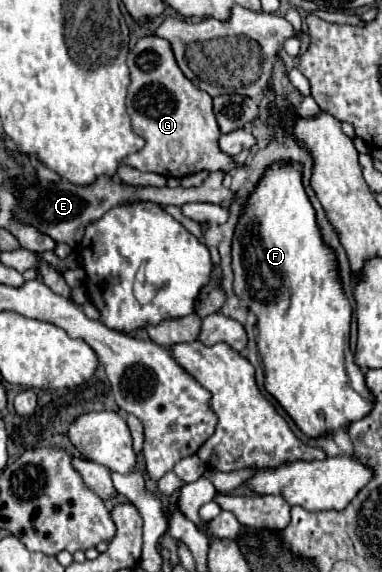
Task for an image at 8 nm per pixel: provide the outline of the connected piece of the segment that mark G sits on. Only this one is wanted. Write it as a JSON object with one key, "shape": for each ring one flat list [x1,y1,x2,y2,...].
{"shape":[[146,36,136,42,128,54,130,86,126,108,132,118,132,130,146,140,140,152,122,160,122,164,142,172,182,178,200,170,230,172,238,168,230,156,218,150,220,130,212,112,212,98,198,90,178,68,172,46,160,36]]}

